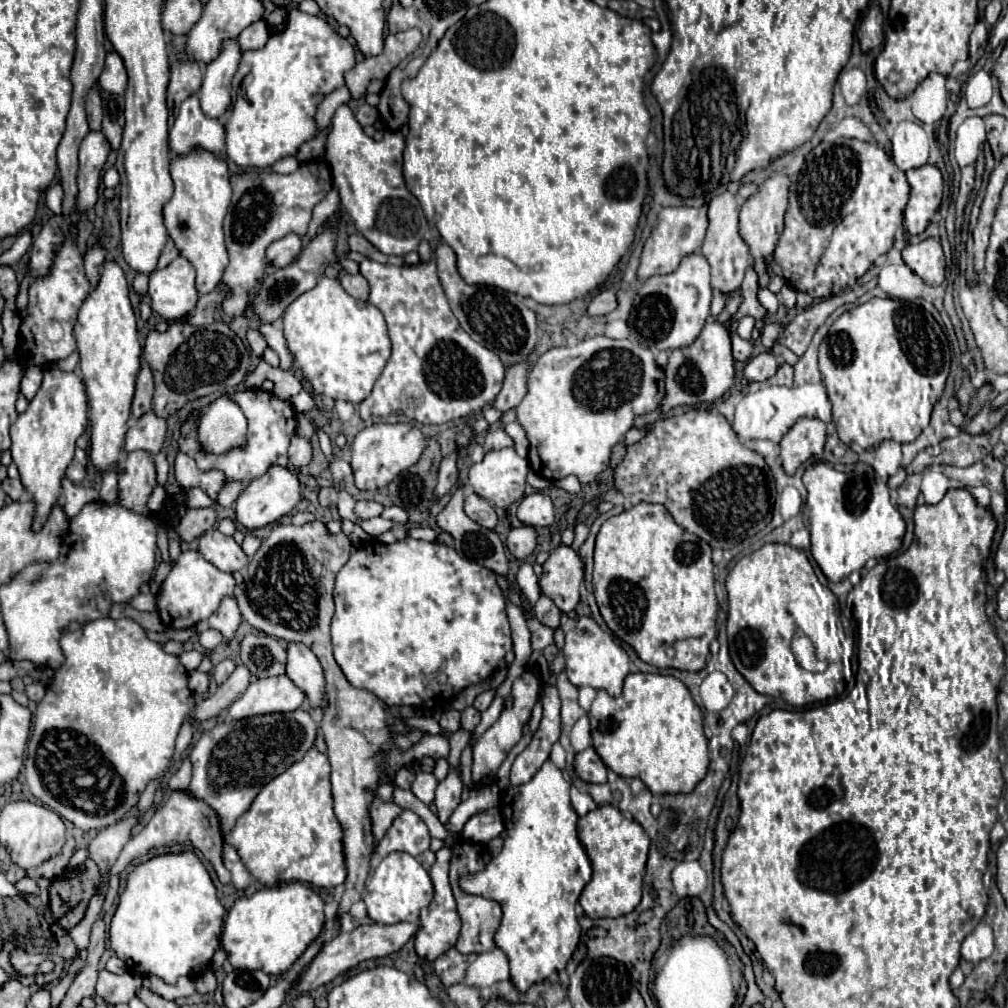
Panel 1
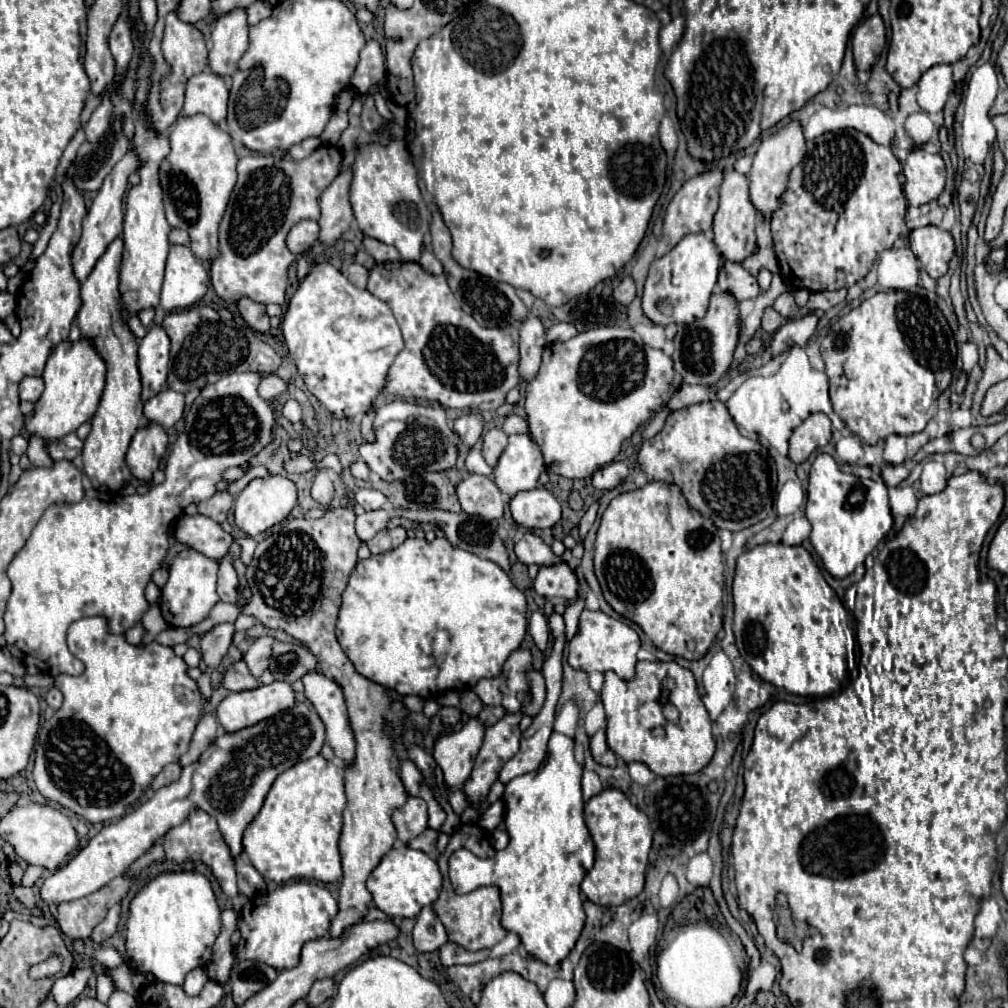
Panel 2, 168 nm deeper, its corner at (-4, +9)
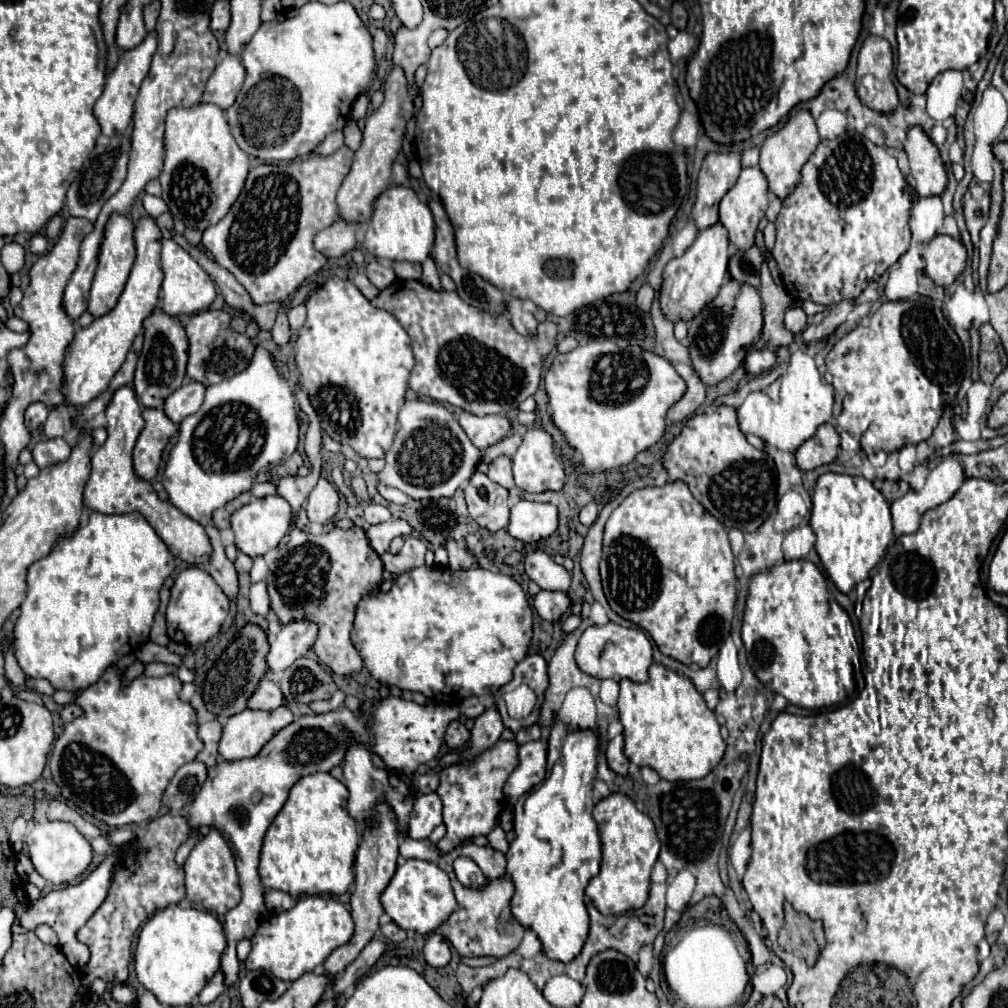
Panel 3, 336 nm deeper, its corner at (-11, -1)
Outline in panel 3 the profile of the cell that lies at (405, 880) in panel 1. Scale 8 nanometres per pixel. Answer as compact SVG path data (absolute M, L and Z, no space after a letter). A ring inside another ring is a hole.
M414 858L396 868L394 878L380 896L380 902L392 922L396 922L404 930L416 930L420 934L434 932L458 908L448 874L444 874L438 864Z

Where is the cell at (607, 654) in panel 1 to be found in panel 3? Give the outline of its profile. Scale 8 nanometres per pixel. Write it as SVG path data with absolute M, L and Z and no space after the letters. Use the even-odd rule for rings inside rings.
M608 622L606 626L590 626L578 640L576 664L580 670L600 680L610 678L620 682L622 678L630 678L632 682L646 682L648 666L652 664L652 644L648 636L636 628L622 628L614 622Z

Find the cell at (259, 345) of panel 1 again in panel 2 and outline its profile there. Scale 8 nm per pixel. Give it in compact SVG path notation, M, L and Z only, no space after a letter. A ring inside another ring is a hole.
M241 296L237 300L237 308L243 316L243 320L257 332L269 332L269 316L265 312L265 306L259 302L253 302L247 296Z

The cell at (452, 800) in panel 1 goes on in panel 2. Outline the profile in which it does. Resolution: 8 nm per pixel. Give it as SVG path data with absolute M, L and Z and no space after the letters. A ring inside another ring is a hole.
M469 718L457 732L445 734L435 742L433 758L441 766L445 782L451 790L461 790L461 784L473 770L473 760L483 744L485 724L479 718Z

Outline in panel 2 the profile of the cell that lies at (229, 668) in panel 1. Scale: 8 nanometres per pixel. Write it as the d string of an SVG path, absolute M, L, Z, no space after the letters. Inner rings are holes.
M237 660L231 664L223 676L223 688L229 692L243 692L243 690L253 690L259 688L259 680L249 672L247 664L243 660Z

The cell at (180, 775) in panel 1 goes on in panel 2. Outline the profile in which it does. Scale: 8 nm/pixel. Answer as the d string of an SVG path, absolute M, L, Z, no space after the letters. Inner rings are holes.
M203 714L203 718L197 724L197 730L193 734L193 740L191 740L189 750L179 760L181 766L193 764L209 748L209 744L215 738L217 738L217 720L215 720L215 714Z

